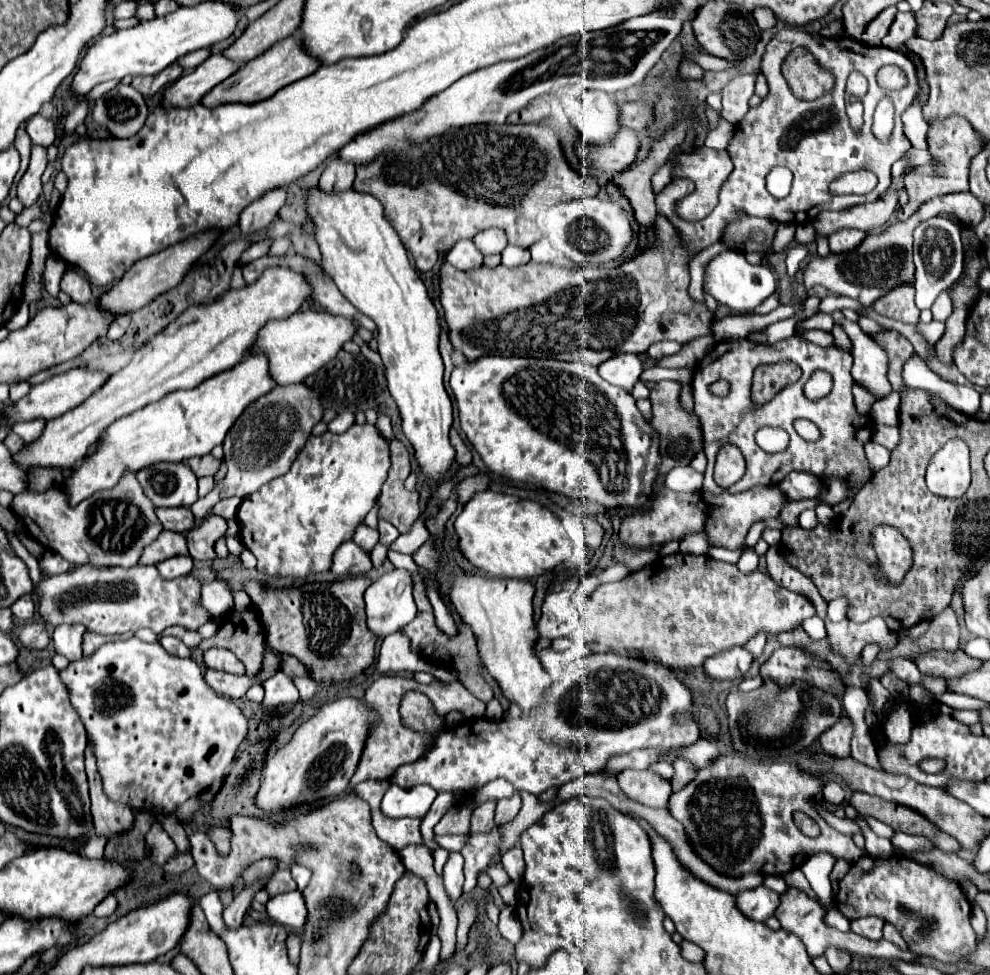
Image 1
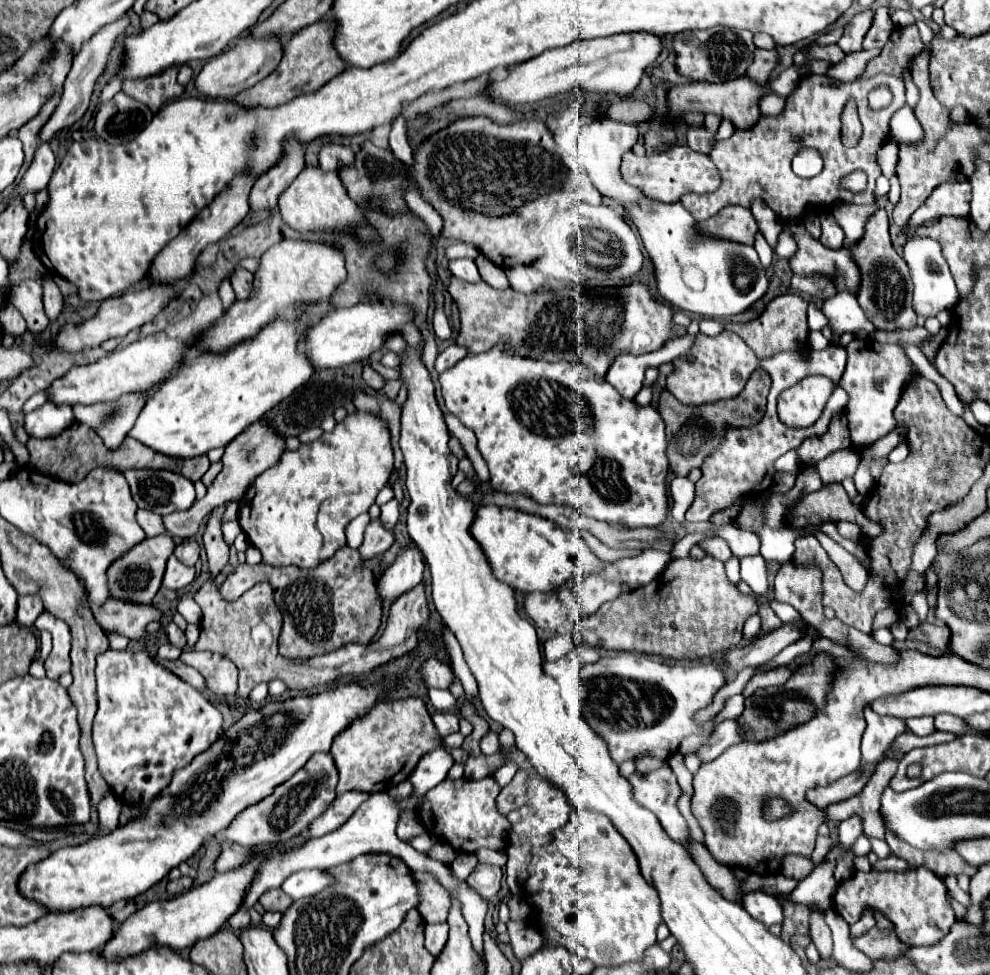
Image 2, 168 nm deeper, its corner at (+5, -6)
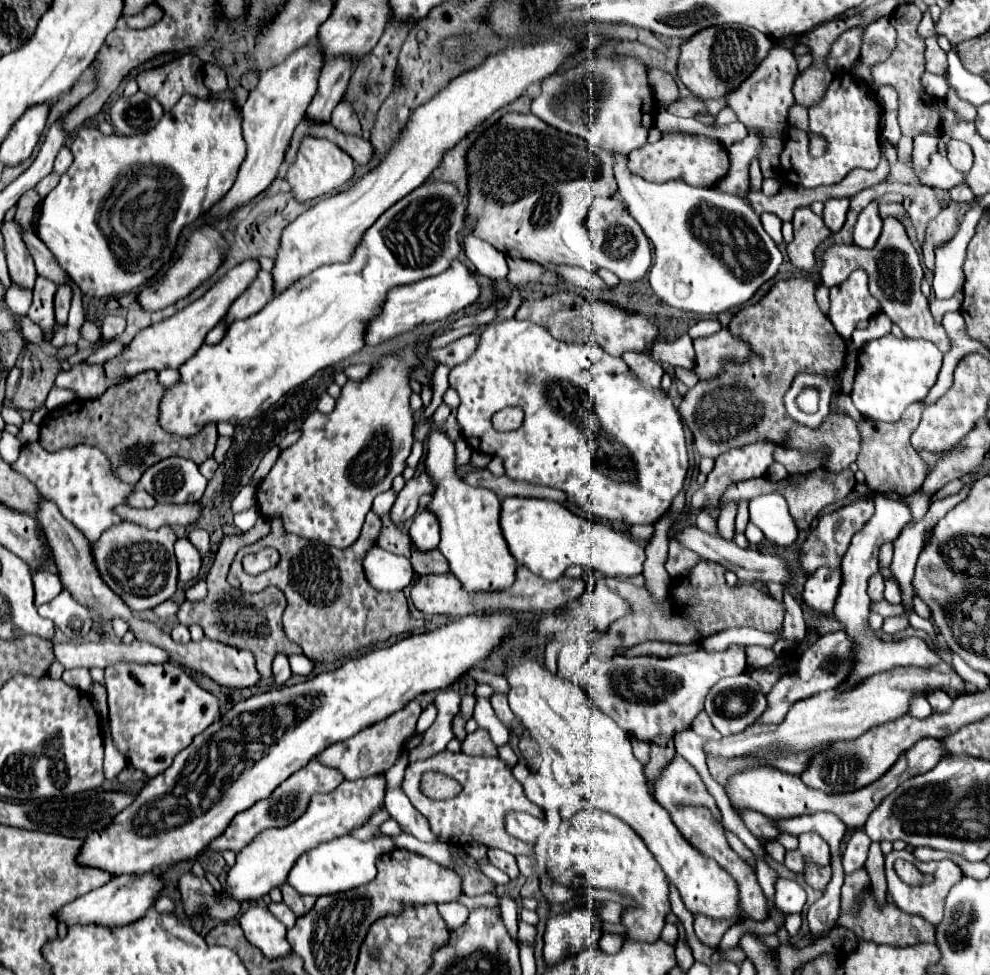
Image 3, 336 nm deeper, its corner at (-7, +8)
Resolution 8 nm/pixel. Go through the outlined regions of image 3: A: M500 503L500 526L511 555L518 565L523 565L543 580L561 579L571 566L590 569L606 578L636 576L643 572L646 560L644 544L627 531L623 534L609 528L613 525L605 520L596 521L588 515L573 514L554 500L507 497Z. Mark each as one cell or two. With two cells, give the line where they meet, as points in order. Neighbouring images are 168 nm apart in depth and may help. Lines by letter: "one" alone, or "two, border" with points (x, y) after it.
A: one

